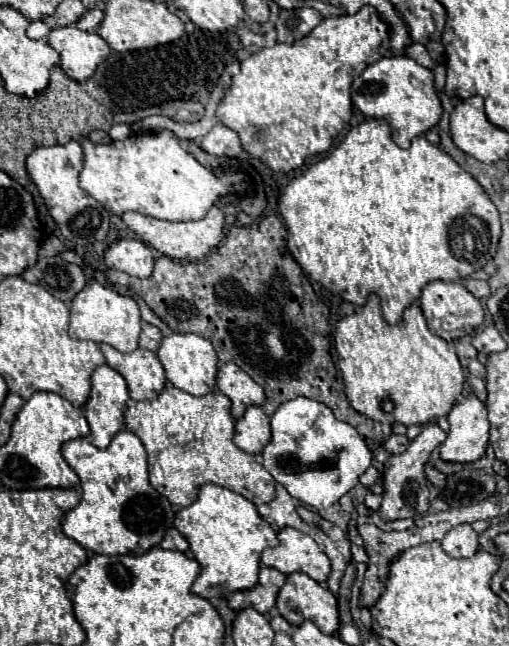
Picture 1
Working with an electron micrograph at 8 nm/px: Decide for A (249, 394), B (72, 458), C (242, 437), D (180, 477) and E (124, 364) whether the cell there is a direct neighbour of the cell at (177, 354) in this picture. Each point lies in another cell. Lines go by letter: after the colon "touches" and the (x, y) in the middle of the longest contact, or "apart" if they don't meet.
A: touches (216, 376)
B: apart
C: apart
D: touches (187, 391)
E: touches (162, 366)

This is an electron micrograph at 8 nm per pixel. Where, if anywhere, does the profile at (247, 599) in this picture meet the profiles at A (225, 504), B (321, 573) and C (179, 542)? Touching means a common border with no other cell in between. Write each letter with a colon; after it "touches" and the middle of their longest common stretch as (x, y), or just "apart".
A: touches (247, 589)
B: touches (275, 568)
C: apart

